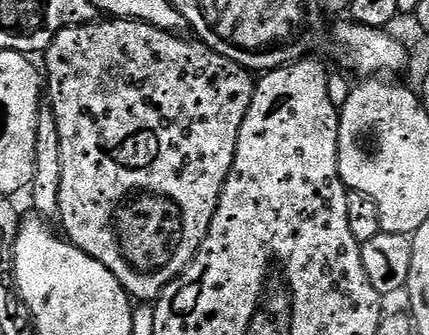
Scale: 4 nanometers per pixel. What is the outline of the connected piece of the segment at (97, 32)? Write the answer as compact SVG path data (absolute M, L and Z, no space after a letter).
M109 18L104 22L108 23L97 21L81 27L62 29L53 35L52 43L43 56L44 63L48 66L46 95L51 102L58 125L62 157L58 217L64 221L63 234L70 242L102 265L106 265L106 269L110 269L110 273L118 277L118 281L133 300L155 301L164 292L164 287L174 282L192 263L196 251L210 229L210 221L216 212L224 183L228 180L228 174L234 165L238 133L252 104L252 94L256 92L256 85L253 72L247 67L239 67L234 61L222 57L219 50L202 42L193 41L191 38L183 39L183 34L164 31L161 27L140 23L137 19Z

